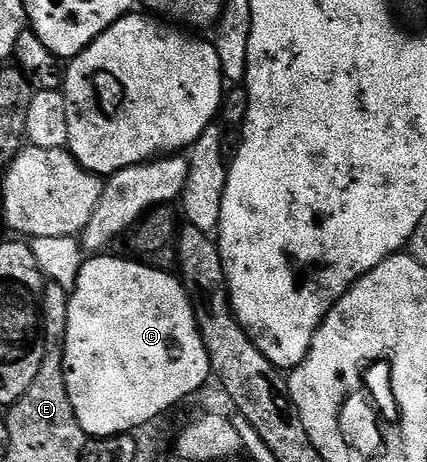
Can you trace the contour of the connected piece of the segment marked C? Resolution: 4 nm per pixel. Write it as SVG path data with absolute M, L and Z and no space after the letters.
M92 256L85 261L83 268L78 272L76 286L71 290L68 299L68 327L64 337L64 375L66 376L66 392L70 392L70 404L74 404L74 416L78 416L78 424L82 424L85 434L89 439L112 438L116 435L129 434L146 424L147 421L159 419L171 406L179 404L183 398L196 394L208 378L213 377L210 356L202 344L202 336L198 332L196 317L192 311L192 299L184 283L175 273L166 270L155 270L134 262L127 257L104 258L108 256Z

